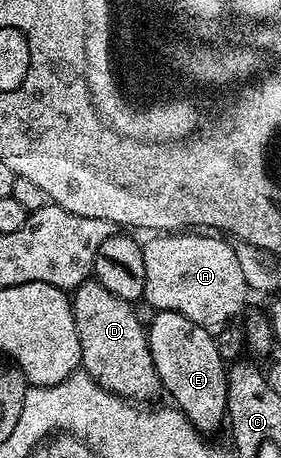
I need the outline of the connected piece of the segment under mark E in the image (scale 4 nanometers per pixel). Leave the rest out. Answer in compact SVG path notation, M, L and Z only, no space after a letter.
M159 312L152 313L153 321L148 321L147 331L149 334L149 349L151 350L151 362L155 362L155 370L161 379L161 387L167 393L172 403L181 413L191 421L197 428L208 430L208 428L217 428L226 423L227 417L227 360L221 357L221 352L217 349L217 344L213 341L214 333L208 328L199 326L191 322L178 312Z

